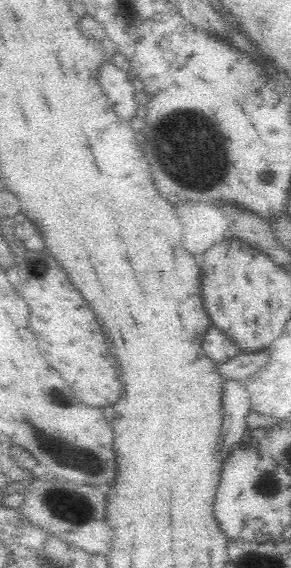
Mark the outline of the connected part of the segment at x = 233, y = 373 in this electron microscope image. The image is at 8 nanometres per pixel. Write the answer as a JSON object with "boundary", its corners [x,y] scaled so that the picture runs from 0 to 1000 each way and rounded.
{"boundary":[[[914,613],[869,620],[811,620],[780,623],[742,634],[749,658],[763,662],[766,673],[780,669],[832,671],[852,662],[880,657],[924,634]]]}

